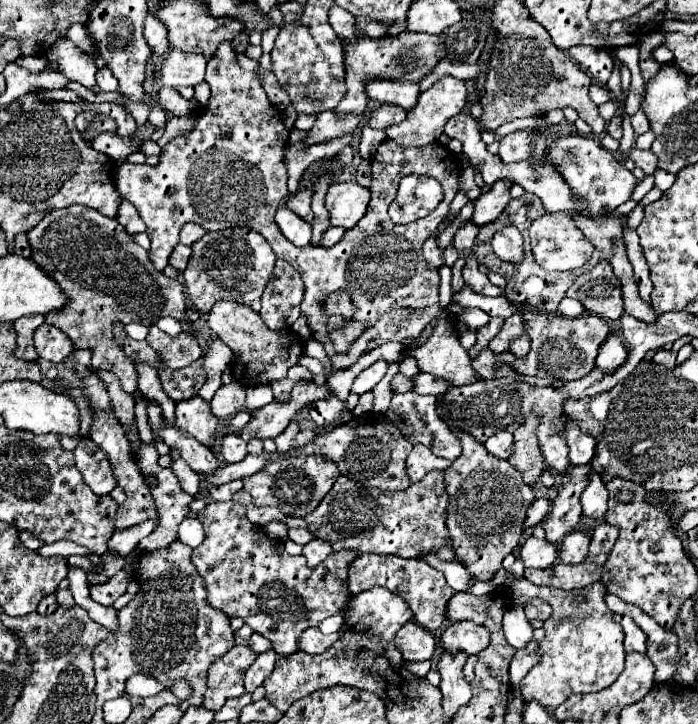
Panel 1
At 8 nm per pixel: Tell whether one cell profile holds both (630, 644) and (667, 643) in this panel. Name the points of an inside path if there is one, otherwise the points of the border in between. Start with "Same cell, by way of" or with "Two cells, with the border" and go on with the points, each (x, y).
Two cells, with the border (615, 614), (630, 617), (646, 634), (646, 654)

